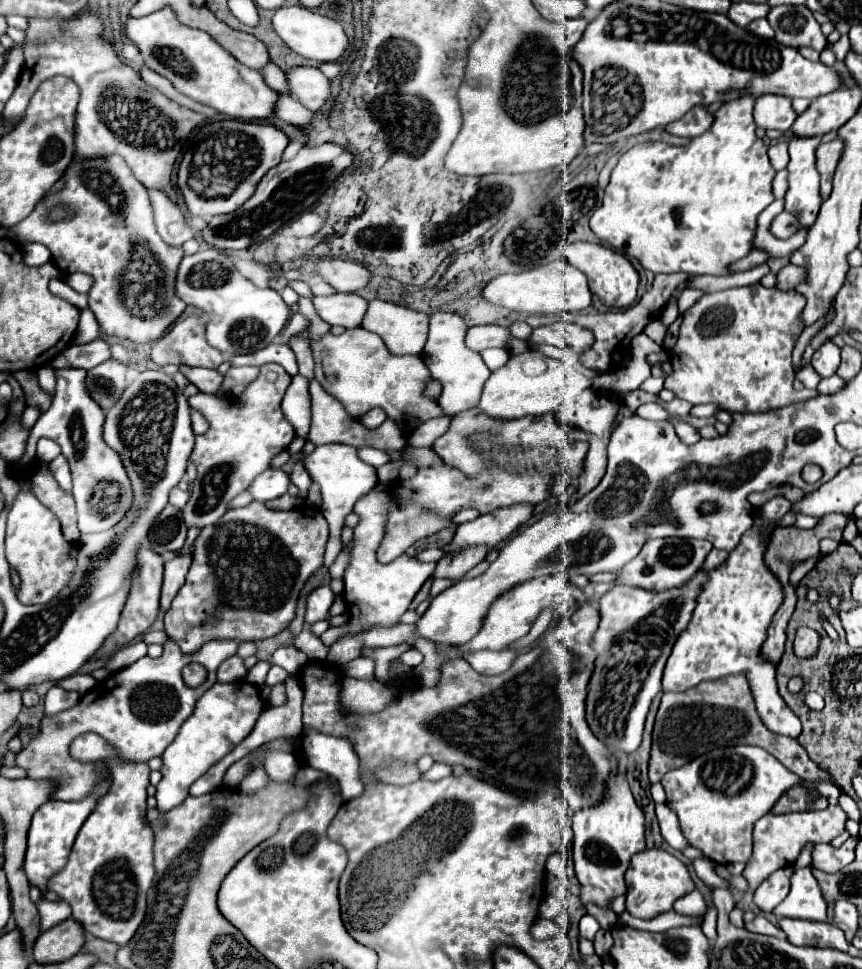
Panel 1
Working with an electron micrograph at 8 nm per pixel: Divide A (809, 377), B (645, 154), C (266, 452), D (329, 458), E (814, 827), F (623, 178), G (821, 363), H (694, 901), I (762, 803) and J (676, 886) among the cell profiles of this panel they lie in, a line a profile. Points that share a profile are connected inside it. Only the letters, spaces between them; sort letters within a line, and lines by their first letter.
A
B F
C
D
E
G
H
I
J

